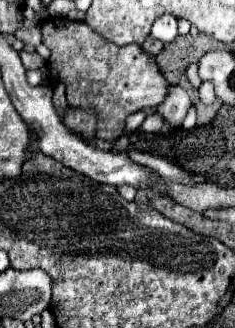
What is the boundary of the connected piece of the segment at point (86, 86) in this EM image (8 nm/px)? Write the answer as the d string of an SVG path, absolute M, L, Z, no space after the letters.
M51 17L43 21L43 43L51 49L49 67L59 71L59 79L67 85L67 101L83 103L83 107L99 107L99 139L117 139L123 133L127 115L139 109L153 109L169 95L169 83L155 65L153 57L137 45L115 45L95 33L87 23L67 21L63 17Z

